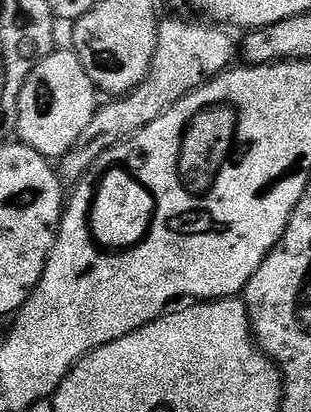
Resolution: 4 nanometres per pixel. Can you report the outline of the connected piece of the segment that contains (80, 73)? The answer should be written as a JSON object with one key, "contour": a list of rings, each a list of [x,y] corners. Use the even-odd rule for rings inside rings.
{"contour":[[[54,49],[27,76],[23,92],[19,96],[19,120],[17,134],[25,145],[35,148],[43,157],[60,160],[83,136],[87,124],[97,115],[99,109],[99,91],[96,84],[87,76],[79,56],[72,49]]]}

